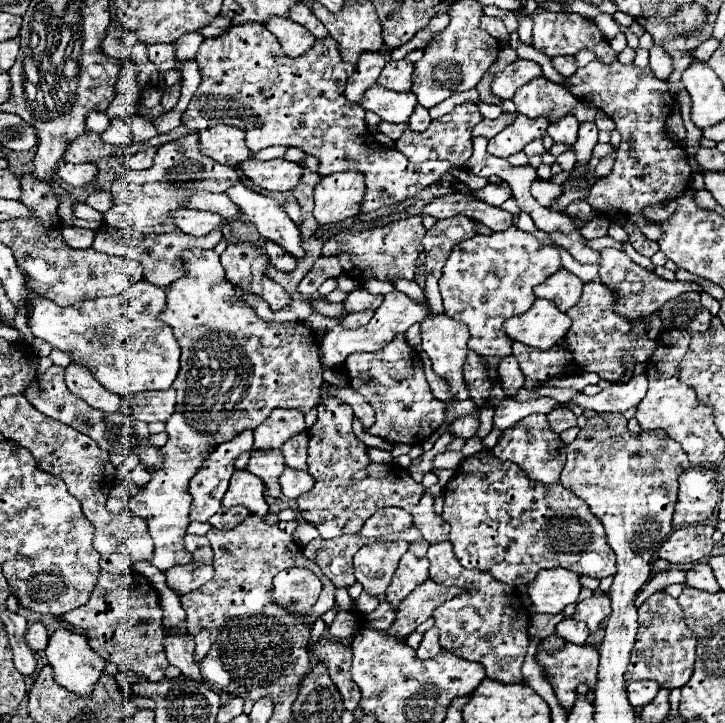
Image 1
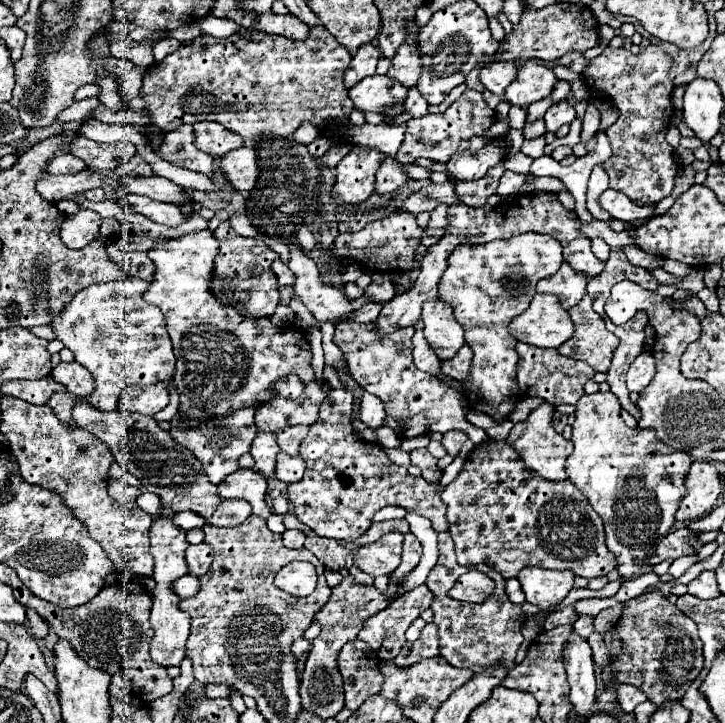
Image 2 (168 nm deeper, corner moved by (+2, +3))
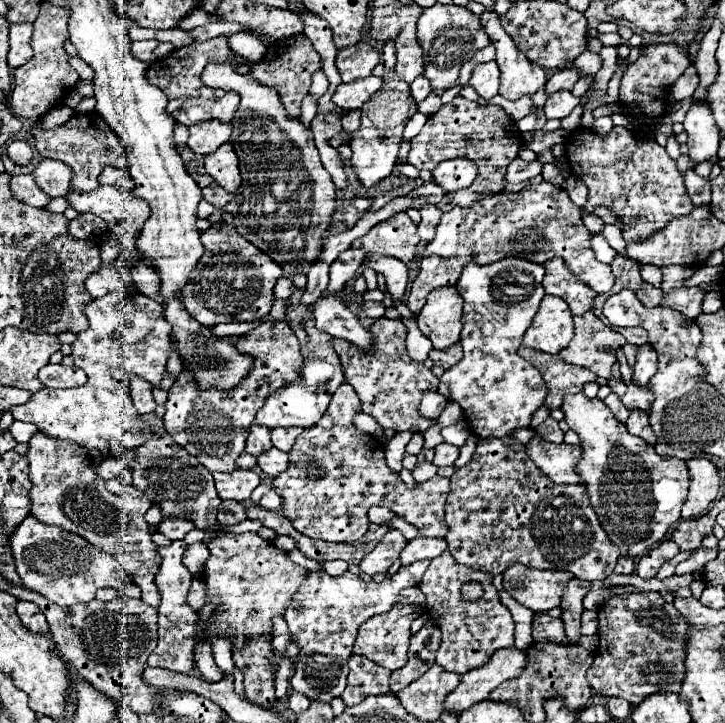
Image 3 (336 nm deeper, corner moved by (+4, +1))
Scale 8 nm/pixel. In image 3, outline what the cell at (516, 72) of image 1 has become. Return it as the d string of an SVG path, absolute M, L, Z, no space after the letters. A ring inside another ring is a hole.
M495 61L489 63L481 63L473 69L469 85L479 93L479 97L483 99L491 99L497 95L499 89L499 67L495 65Z

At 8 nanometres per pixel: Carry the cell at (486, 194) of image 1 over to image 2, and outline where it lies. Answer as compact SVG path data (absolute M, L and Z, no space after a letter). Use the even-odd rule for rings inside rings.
M505 171L503 177L501 177L501 181L499 181L497 195L509 197L509 195L517 193L523 183L525 183L525 175L517 175L517 173L513 173L513 171Z

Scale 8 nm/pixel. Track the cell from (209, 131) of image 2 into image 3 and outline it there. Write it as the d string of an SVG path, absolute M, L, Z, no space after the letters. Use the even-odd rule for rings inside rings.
M203 121L189 127L189 149L199 155L209 155L211 151L217 151L223 143L231 137L231 125L219 123L219 121Z

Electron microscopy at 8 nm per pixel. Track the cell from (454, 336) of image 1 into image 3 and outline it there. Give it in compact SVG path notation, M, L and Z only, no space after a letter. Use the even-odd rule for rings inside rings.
M439 287L429 293L425 307L417 315L417 325L435 349L447 349L459 341L461 309L463 297L457 287Z

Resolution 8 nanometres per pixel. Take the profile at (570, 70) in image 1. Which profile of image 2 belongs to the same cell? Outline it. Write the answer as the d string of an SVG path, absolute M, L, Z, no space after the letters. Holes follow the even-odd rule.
M567 53L565 57L561 57L561 61L557 61L559 65L575 71L575 73L581 73L587 65L587 59L583 57L583 53Z

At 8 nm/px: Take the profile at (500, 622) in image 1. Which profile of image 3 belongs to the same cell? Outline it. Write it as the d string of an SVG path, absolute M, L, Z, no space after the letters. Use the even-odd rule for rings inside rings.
M445 551L437 559L431 560L419 589L427 595L427 613L429 613L431 621L437 627L441 627L443 643L437 651L437 665L445 667L447 671L463 675L471 669L483 667L499 647L513 645L515 623L511 619L509 609L497 597L497 589L493 587L491 573L483 573L483 571L475 571L467 565L459 565L451 557L451 553ZM469 581L477 581L483 585L483 597L479 597L479 599L461 597L459 587Z

